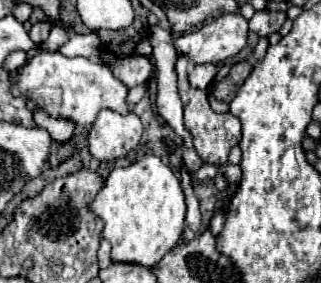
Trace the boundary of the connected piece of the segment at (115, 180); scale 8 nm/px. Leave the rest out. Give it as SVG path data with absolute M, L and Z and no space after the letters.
M156 155L128 167L114 167L90 209L104 221L102 237L112 245L112 261L154 267L182 237L186 203L178 177Z

